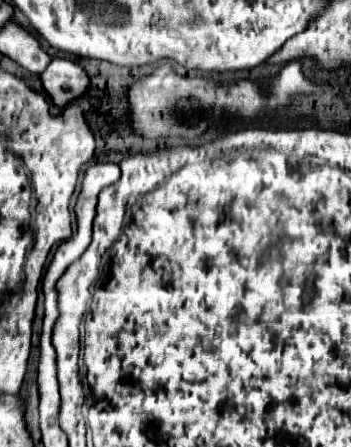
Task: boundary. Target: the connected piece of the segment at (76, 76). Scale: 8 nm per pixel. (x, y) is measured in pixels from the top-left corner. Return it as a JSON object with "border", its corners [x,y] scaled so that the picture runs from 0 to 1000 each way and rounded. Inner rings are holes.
{"border":[[[151,130],[151,139],[117,166],[117,183],[168,246],[254,206],[254,170],[242,157],[225,143],[179,130]]]}

